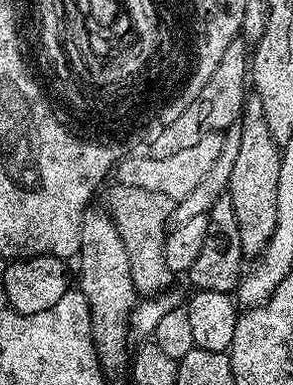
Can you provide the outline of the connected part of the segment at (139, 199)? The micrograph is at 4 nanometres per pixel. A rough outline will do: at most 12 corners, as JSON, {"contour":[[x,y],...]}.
{"contour":[[117,184],[104,209],[135,291],[172,281],[164,244],[175,199]]}

